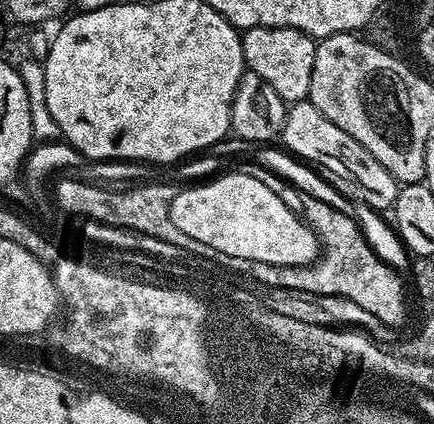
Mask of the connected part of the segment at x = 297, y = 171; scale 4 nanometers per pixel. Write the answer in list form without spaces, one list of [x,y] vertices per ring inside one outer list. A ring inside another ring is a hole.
[[[261,148],[258,150],[261,151],[255,154],[255,160],[260,166],[268,166],[270,170],[274,170],[275,173],[281,175],[282,178],[287,179],[289,183],[297,187],[302,194],[315,196],[319,200],[323,200],[323,204],[331,204],[331,208],[335,208],[339,212],[351,216],[351,220],[355,220],[359,224],[359,228],[363,232],[367,244],[371,244],[374,254],[378,254],[382,261],[387,263],[391,269],[397,271],[398,274],[405,276],[410,273],[411,255],[409,251],[405,249],[405,244],[401,241],[401,237],[397,234],[396,229],[394,229],[386,219],[385,223],[384,220],[381,219],[384,217],[382,217],[378,211],[354,200],[348,193],[345,193],[346,195],[340,194],[340,192],[328,182],[328,180],[330,181],[328,177],[322,176],[312,165],[298,160],[294,155],[286,152],[284,149],[269,150]],[[320,176],[323,178],[320,178]]]

